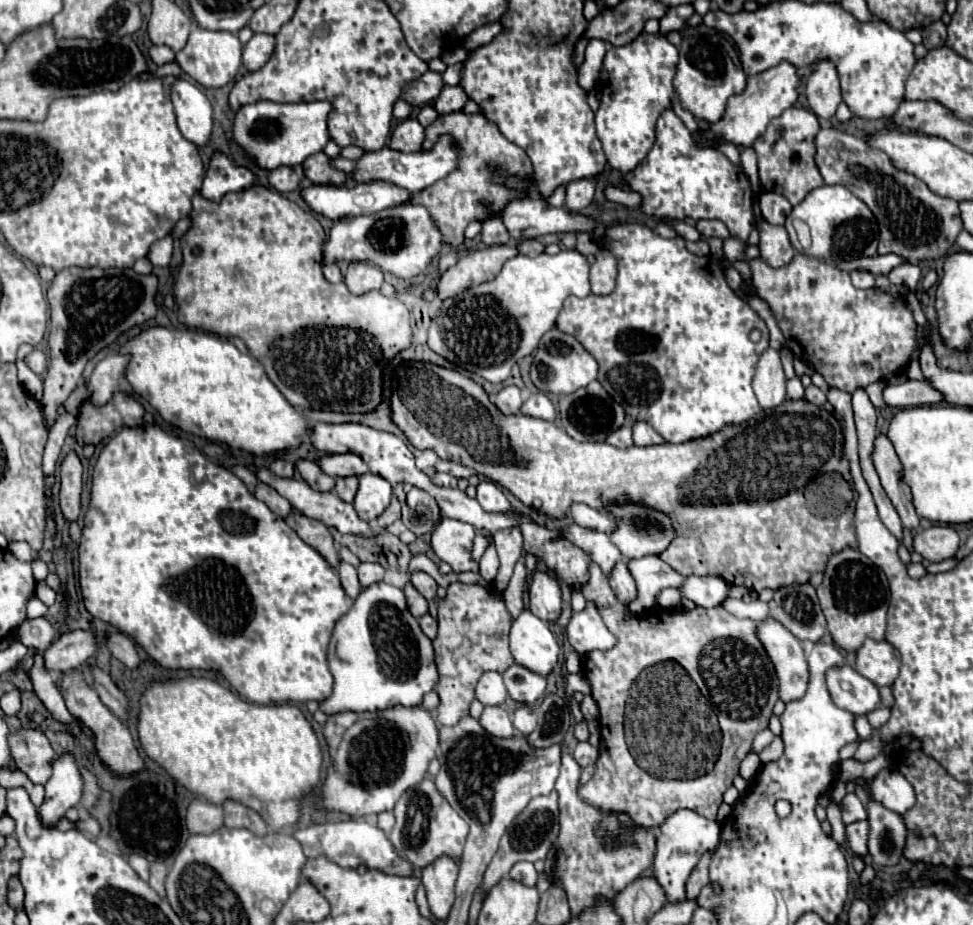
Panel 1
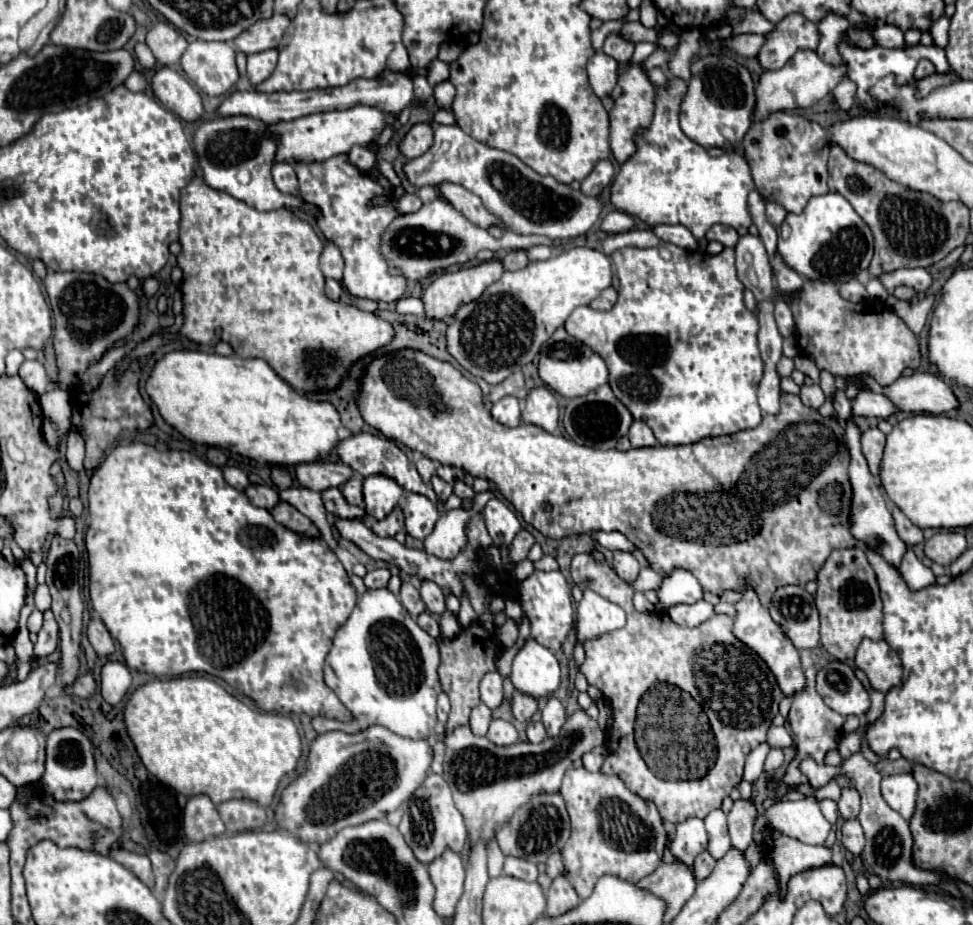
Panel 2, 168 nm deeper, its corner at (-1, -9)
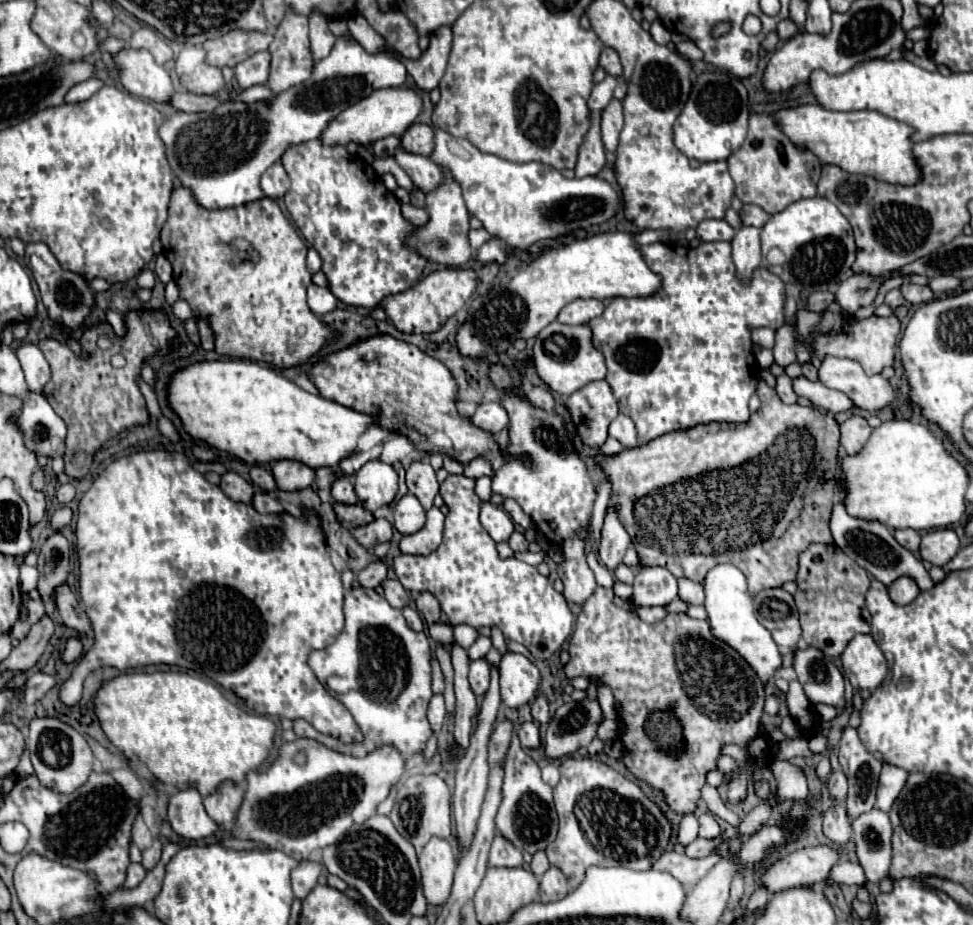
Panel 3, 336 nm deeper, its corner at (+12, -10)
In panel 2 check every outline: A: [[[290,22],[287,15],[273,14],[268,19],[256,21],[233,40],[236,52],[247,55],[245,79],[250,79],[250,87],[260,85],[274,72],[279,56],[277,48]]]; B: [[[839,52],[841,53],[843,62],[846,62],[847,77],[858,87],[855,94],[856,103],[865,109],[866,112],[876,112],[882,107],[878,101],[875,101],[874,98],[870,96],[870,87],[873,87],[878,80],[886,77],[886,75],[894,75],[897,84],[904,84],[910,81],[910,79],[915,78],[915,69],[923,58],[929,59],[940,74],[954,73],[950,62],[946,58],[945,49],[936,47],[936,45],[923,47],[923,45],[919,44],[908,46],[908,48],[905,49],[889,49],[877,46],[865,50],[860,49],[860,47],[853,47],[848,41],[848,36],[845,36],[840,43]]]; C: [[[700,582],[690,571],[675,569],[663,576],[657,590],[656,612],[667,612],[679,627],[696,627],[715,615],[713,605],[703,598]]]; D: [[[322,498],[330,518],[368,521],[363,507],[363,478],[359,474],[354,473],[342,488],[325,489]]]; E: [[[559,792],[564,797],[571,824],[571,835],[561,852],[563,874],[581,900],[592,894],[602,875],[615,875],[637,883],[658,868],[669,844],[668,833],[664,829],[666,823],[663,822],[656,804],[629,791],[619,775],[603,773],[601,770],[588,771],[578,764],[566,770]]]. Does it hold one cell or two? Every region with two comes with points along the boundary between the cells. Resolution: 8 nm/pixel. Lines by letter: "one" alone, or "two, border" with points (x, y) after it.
A: two, border (276, 48), (267, 48), (247, 55)
B: one
C: two, border (702, 599), (689, 604), (676, 604), (667, 612)
D: two, border (341, 488), (341, 494), (348, 502), (352, 505), (362, 506)
E: one

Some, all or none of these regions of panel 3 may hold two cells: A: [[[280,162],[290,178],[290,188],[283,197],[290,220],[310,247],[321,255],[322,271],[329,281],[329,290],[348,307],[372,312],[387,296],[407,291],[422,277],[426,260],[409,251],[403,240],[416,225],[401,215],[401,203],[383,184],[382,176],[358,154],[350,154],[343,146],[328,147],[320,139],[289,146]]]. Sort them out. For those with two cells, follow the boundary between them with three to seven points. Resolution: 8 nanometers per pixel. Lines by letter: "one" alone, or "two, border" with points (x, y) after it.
A: one

